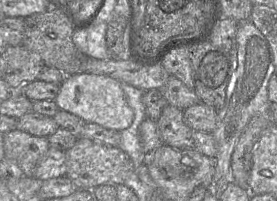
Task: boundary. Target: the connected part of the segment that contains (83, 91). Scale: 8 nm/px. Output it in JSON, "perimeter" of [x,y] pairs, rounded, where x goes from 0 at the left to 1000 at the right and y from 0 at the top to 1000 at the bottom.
{"perimeter":[[[325,363],[238,373],[217,418],[199,512],[217,547],[282,577],[307,612],[343,612],[397,647],[451,647],[477,617],[484,587],[480,547],[451,498],[437,408],[383,373]]]}

